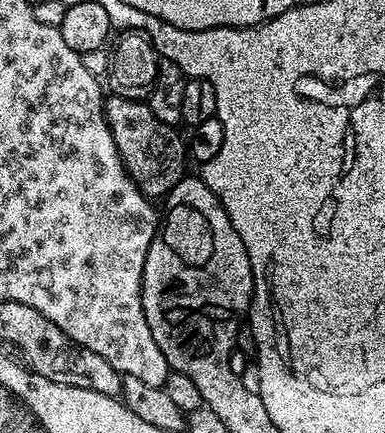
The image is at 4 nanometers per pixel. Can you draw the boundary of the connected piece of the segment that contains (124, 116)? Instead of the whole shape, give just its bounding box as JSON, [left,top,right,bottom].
[105,94,187,201]

